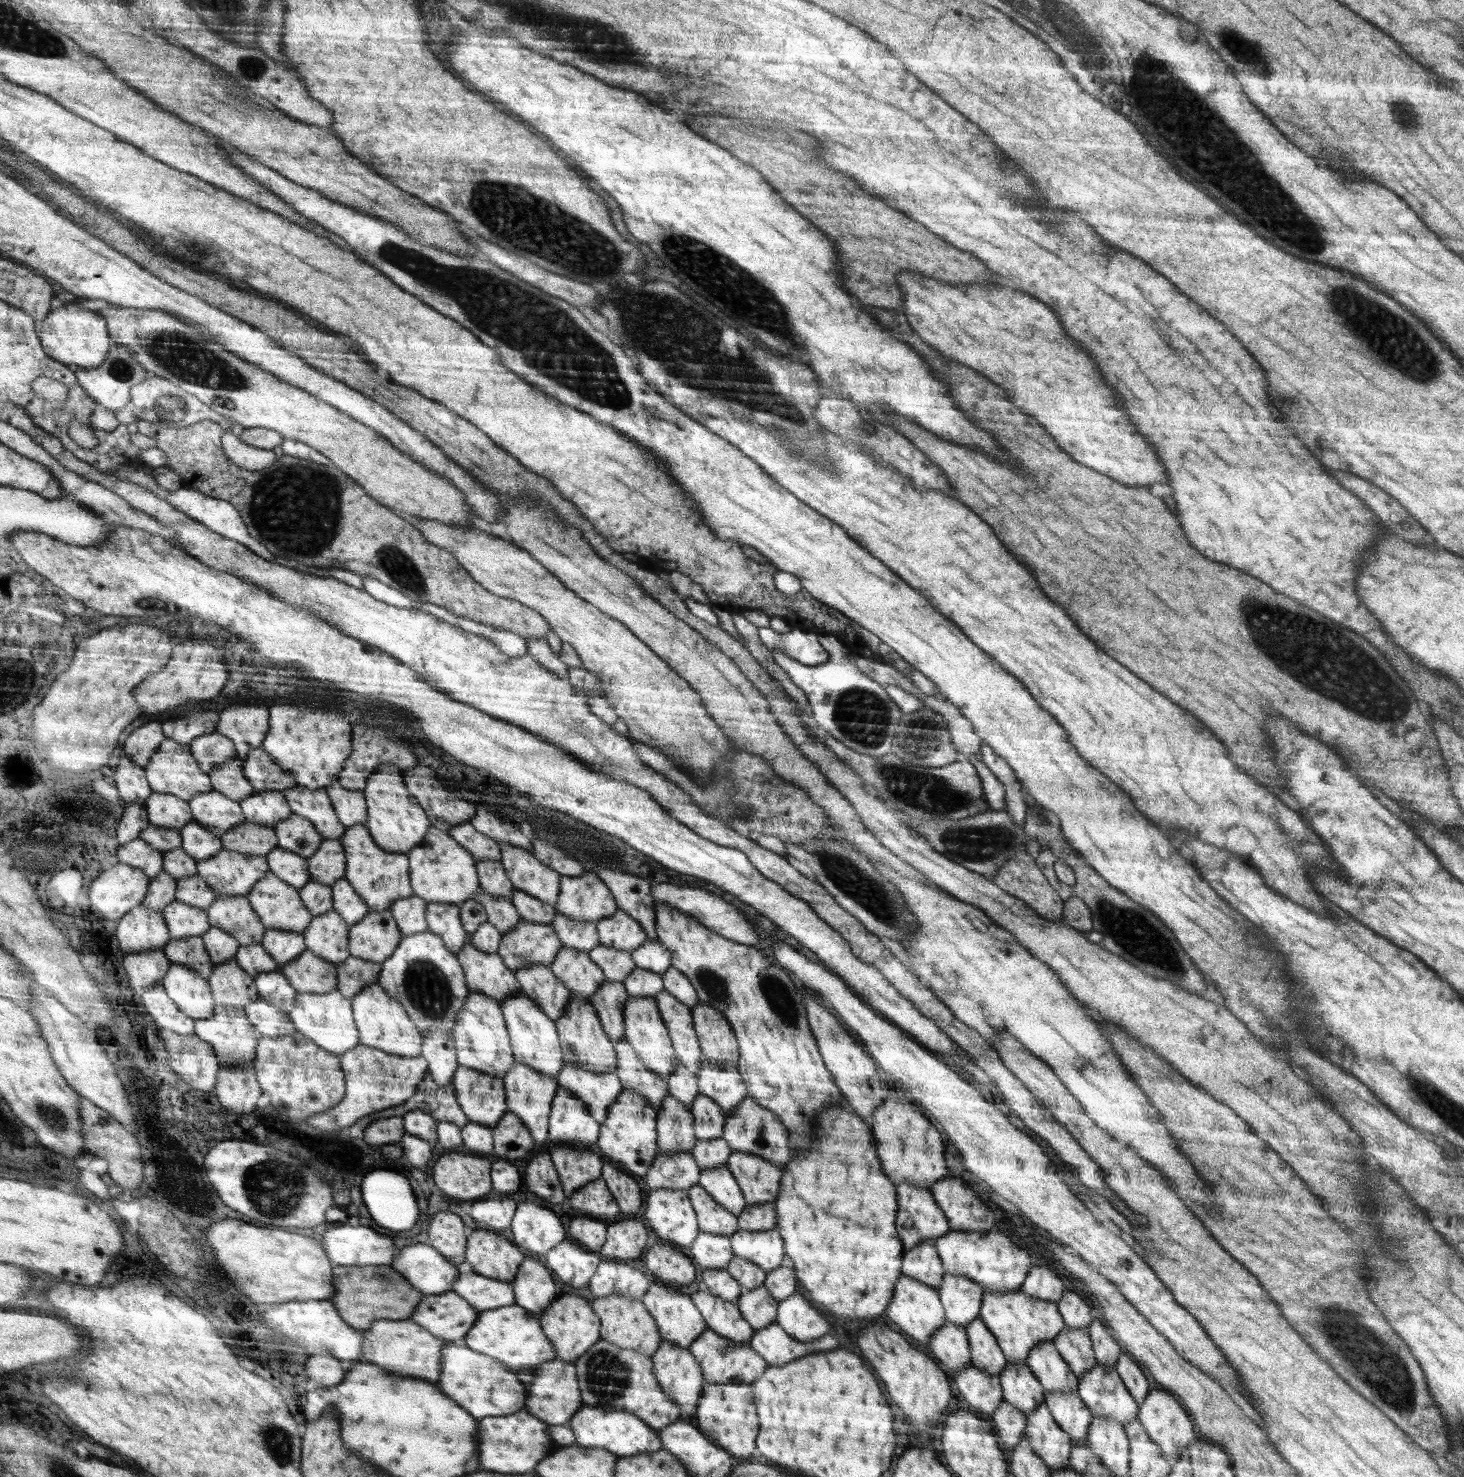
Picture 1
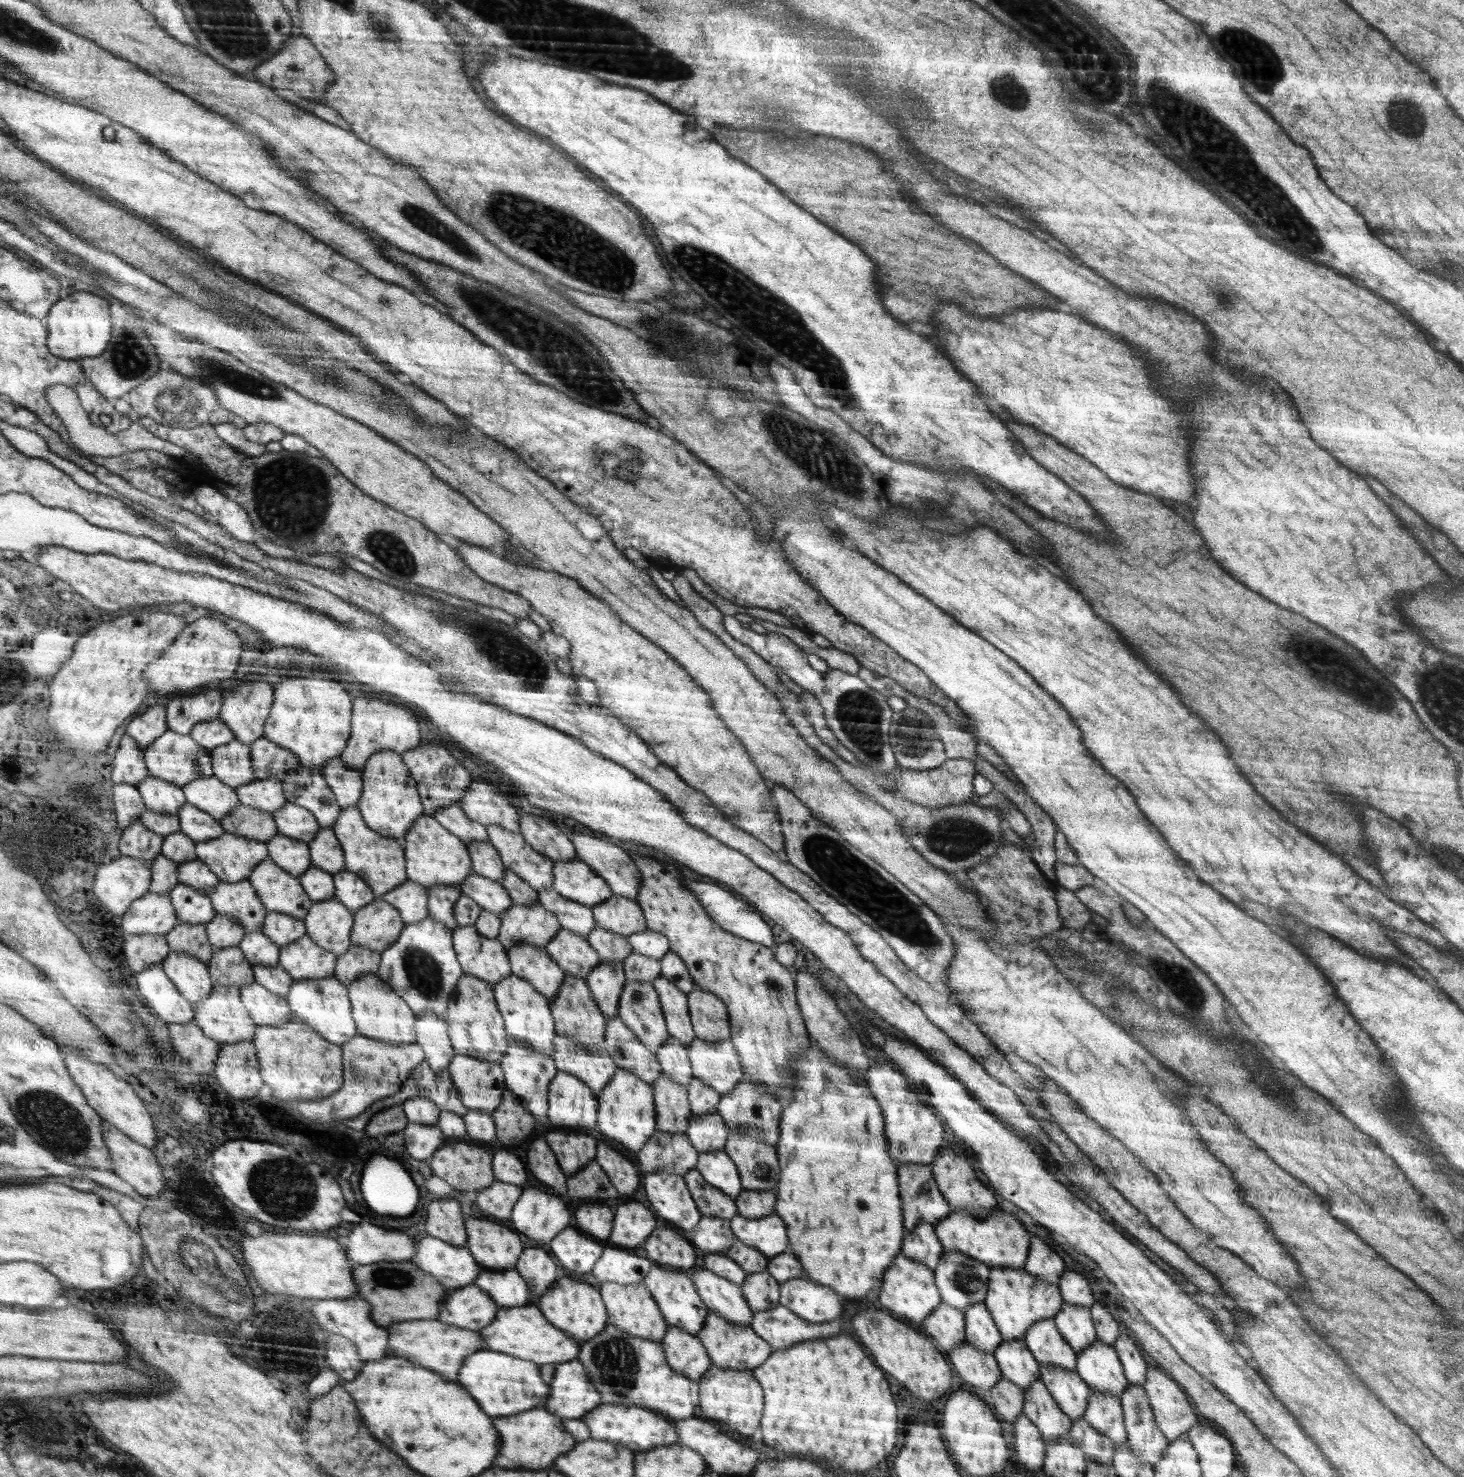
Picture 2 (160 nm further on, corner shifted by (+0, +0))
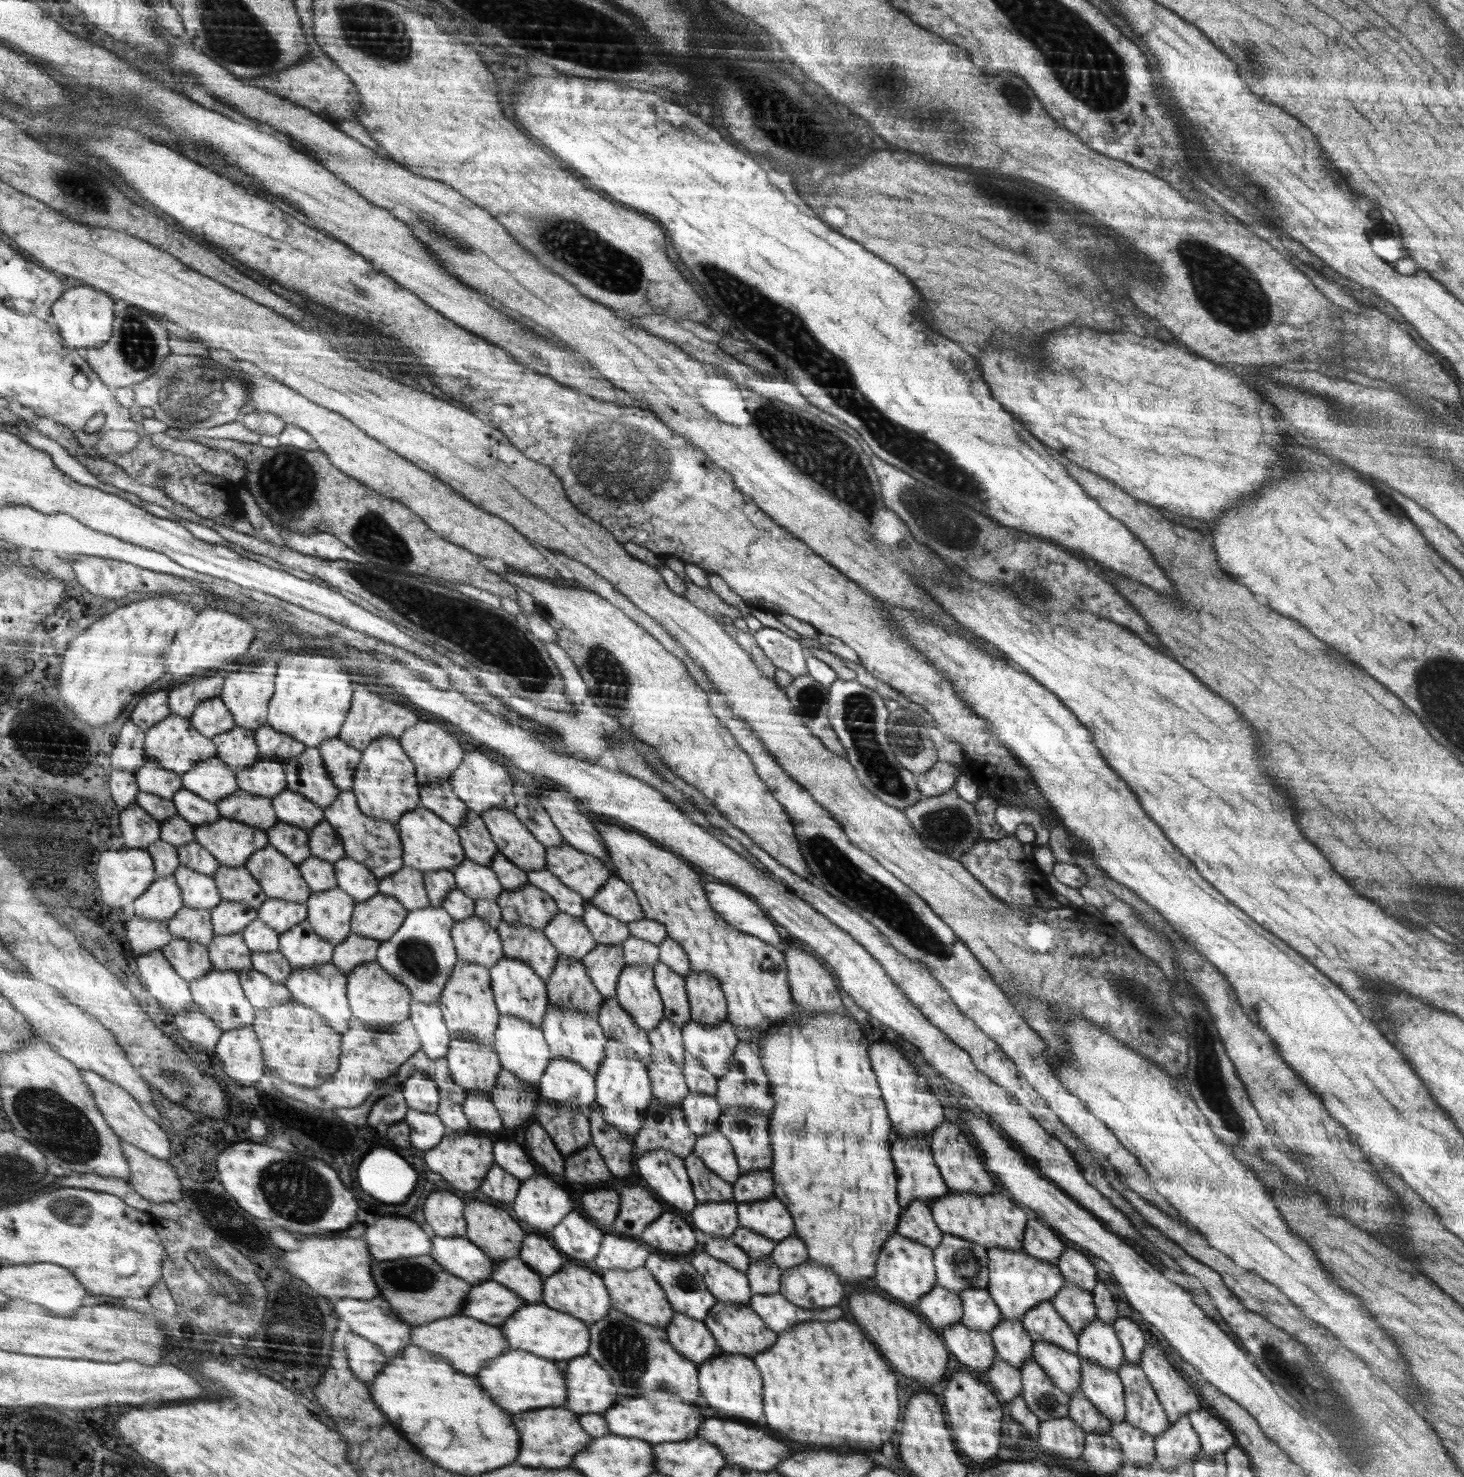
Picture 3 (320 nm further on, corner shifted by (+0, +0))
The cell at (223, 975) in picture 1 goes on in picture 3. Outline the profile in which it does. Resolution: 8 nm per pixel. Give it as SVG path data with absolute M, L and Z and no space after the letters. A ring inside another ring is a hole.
M241 933L216 935L209 946L211 959L218 970L248 970L253 968L251 950Z

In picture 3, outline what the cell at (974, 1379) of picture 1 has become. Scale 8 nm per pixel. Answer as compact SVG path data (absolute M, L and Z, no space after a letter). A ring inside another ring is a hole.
M962 1322L948 1326L948 1330L943 1330L942 1334L948 1350L968 1369L972 1368L979 1374L988 1372L994 1364L997 1352L990 1334L981 1329L966 1328Z

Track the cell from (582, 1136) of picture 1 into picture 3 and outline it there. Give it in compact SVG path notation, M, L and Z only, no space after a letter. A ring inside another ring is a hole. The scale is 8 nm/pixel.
M552 1056L539 1080L538 1093L558 1109L589 1117L594 1105L594 1076L572 1059Z

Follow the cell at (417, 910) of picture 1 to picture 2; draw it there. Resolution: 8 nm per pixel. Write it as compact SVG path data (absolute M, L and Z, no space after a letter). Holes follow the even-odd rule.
M411 880L395 887L381 899L395 906L406 924L414 924L428 918L430 894L427 888Z

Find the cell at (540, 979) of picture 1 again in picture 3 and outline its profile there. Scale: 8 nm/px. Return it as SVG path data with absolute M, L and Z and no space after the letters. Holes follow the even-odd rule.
M504 920L499 922L496 929L503 939L503 953L507 958L532 966L532 970L544 978L544 982L555 972L559 952L543 931L536 927L511 925Z

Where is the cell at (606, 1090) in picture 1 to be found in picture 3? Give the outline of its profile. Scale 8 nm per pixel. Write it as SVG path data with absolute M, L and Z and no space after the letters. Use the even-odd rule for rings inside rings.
M554 1005L547 1006L547 1014L541 1022L543 1034L553 1056L563 1056L580 1063L592 1074L596 1074L598 1067L606 1056L605 1044L607 1035L604 1034L598 1018L585 1015L580 1011L561 1009Z

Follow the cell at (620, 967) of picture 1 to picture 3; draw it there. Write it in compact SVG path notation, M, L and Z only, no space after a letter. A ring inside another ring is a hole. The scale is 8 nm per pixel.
M586 901L583 908L585 909L582 919L598 944L621 945L632 935L625 922L620 922L612 915L601 911L590 901Z

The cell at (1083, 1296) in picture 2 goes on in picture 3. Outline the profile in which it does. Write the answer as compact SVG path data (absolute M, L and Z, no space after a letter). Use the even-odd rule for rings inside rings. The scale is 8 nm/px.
M1065 1247L1058 1259L1057 1266L1062 1272L1064 1283L1072 1283L1084 1290L1091 1290L1097 1283L1097 1274L1089 1255L1076 1248Z

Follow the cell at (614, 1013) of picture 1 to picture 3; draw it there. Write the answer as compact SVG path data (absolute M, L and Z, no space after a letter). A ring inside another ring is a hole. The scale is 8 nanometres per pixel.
M597 944L582 960L595 985L604 998L614 997L618 992L620 973L626 968L622 945Z

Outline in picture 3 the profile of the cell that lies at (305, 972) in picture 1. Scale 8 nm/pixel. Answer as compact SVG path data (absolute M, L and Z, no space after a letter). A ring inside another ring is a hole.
M304 919L282 934L279 934L279 951L288 959L292 970L330 963L334 956L334 946L315 933L311 923Z

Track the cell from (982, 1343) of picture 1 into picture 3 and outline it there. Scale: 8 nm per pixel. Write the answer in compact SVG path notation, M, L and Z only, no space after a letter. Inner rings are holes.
M966 1287L959 1294L963 1304L962 1323L966 1328L981 1329L990 1334L1002 1321L1000 1310L986 1288Z

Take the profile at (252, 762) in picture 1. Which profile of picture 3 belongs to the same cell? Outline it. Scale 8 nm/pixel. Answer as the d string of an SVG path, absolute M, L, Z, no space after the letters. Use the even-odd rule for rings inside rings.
M270 725L257 728L254 736L259 759L275 754L285 762L286 758L300 754L307 747L303 742L295 741L291 736L274 730Z

